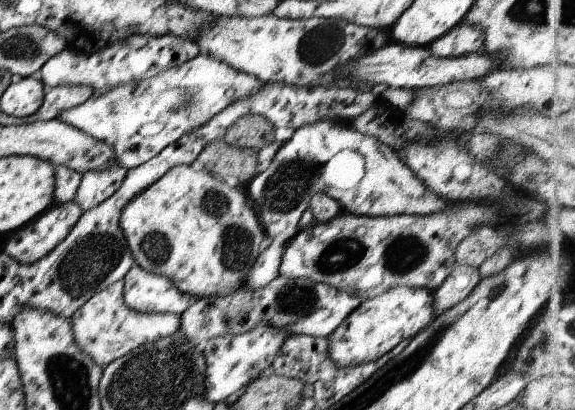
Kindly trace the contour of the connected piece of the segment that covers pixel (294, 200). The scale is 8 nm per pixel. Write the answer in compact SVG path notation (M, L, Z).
M318 120L311 126L302 126L294 130L292 136L278 149L268 167L256 174L246 188L246 196L254 206L256 217L263 233L272 239L270 249L258 254L253 266L244 277L241 288L253 290L264 287L279 275L281 249L298 233L298 220L302 212L309 207L310 198L315 193L325 193L338 203L342 212L355 216L427 216L446 210L452 202L440 198L417 179L413 171L395 154L395 151L380 143L375 137L365 136L354 131L347 121Z

